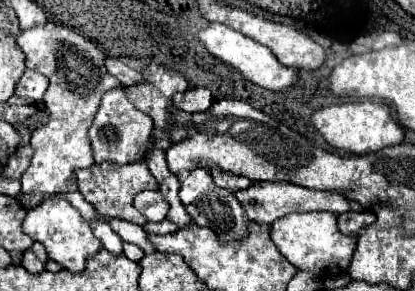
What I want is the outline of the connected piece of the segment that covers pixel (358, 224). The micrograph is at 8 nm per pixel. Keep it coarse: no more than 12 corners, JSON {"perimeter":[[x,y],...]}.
{"perimeter":[[372,211],[338,215],[338,227],[356,233],[374,223]]}

